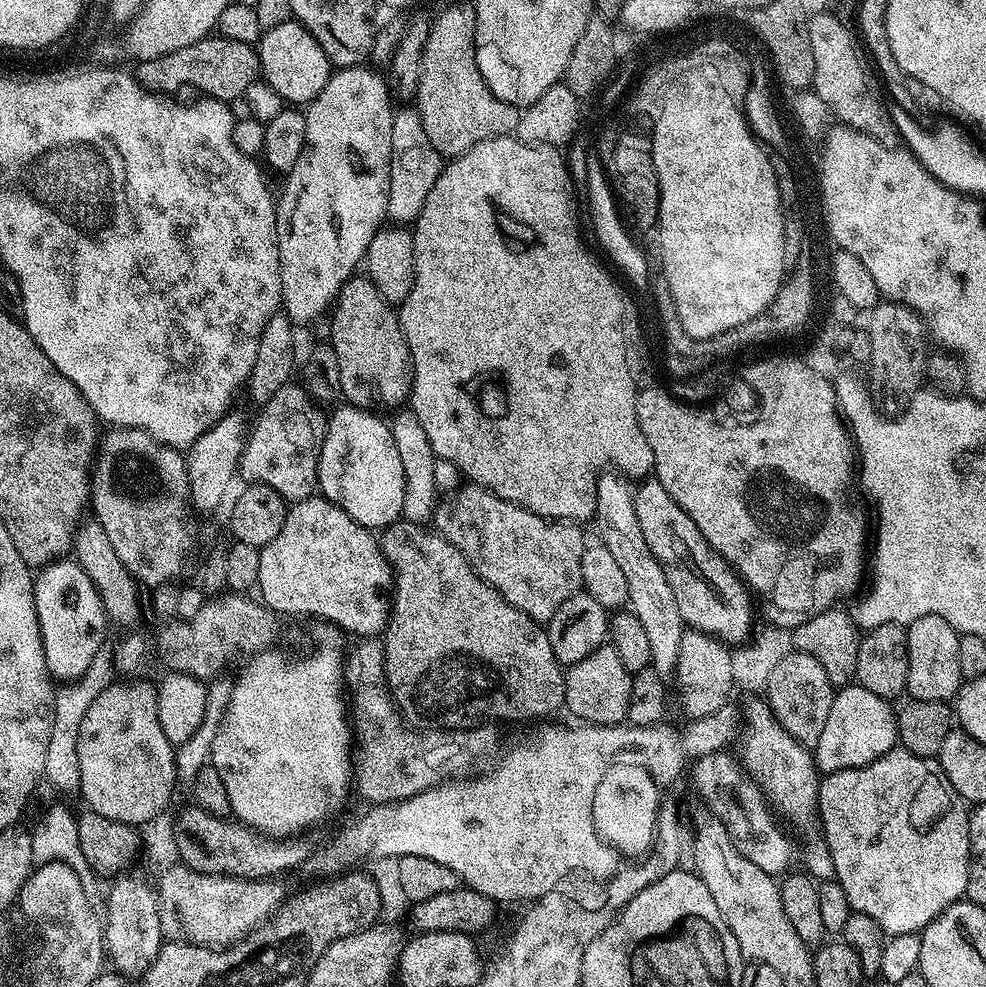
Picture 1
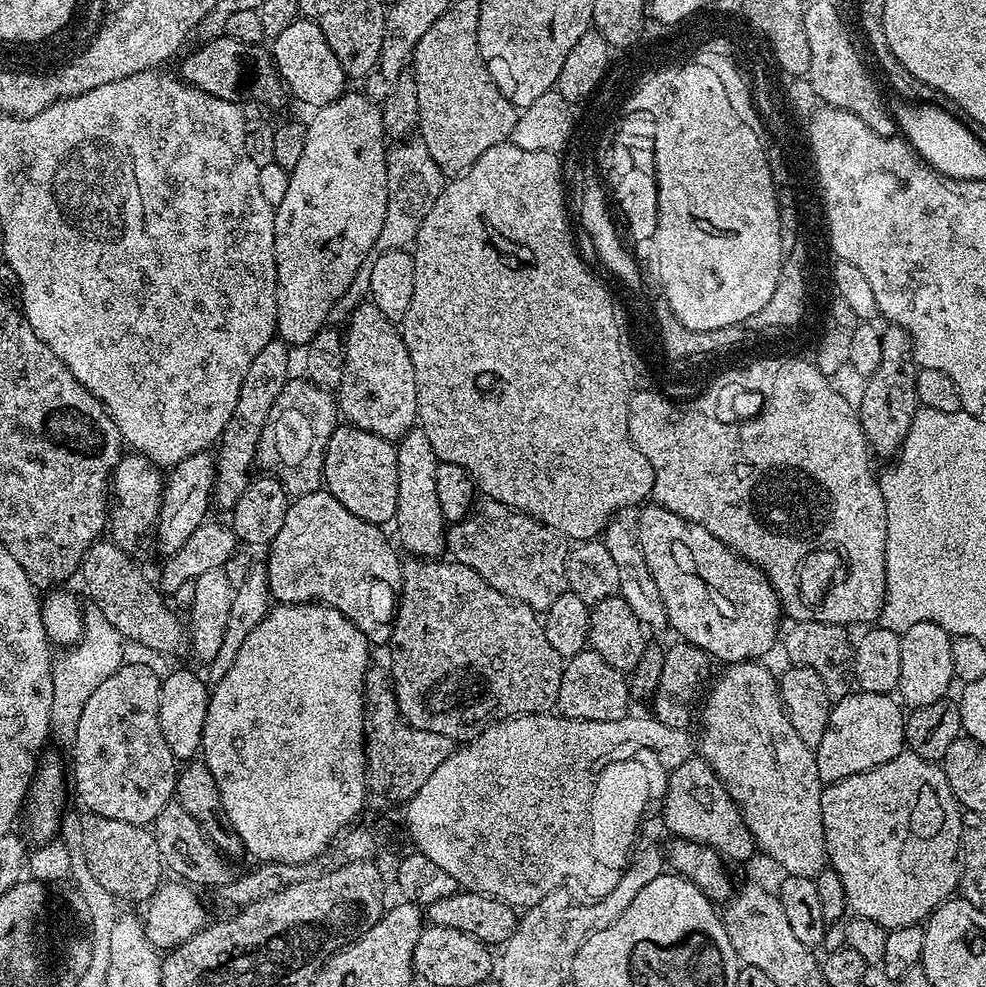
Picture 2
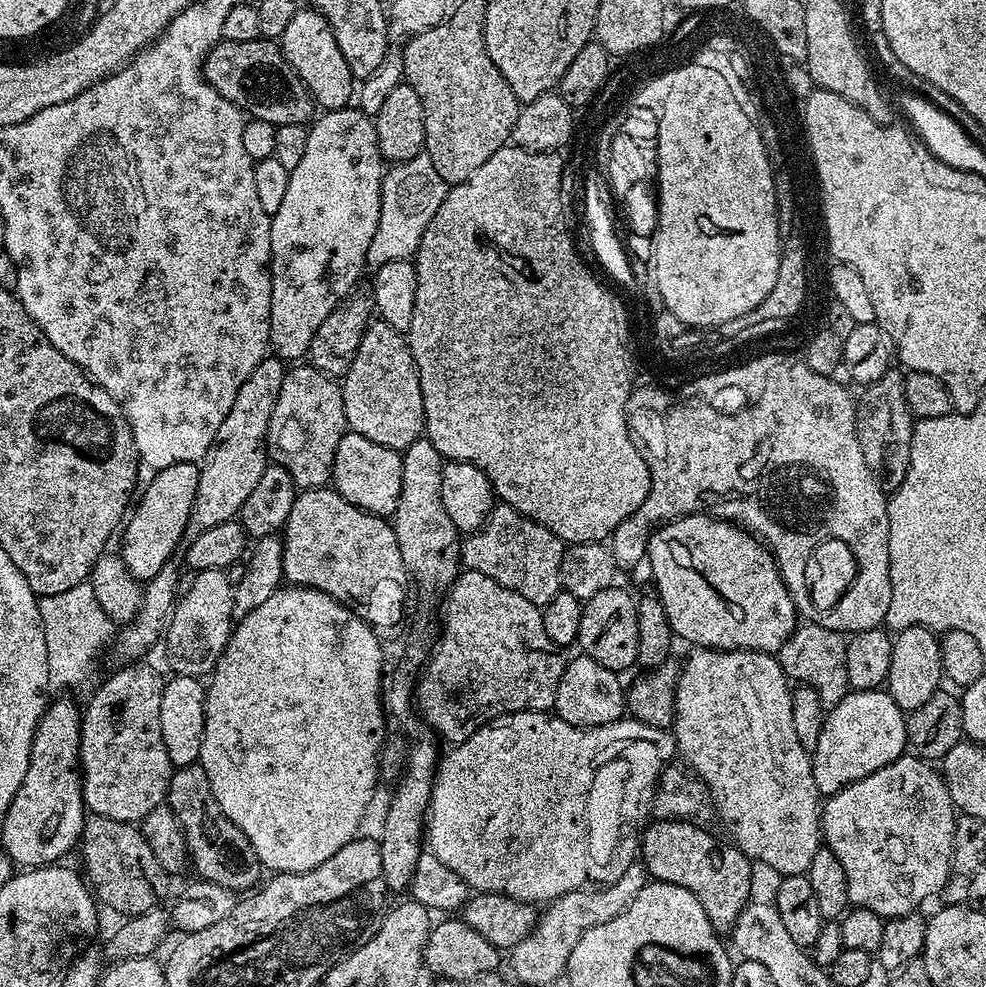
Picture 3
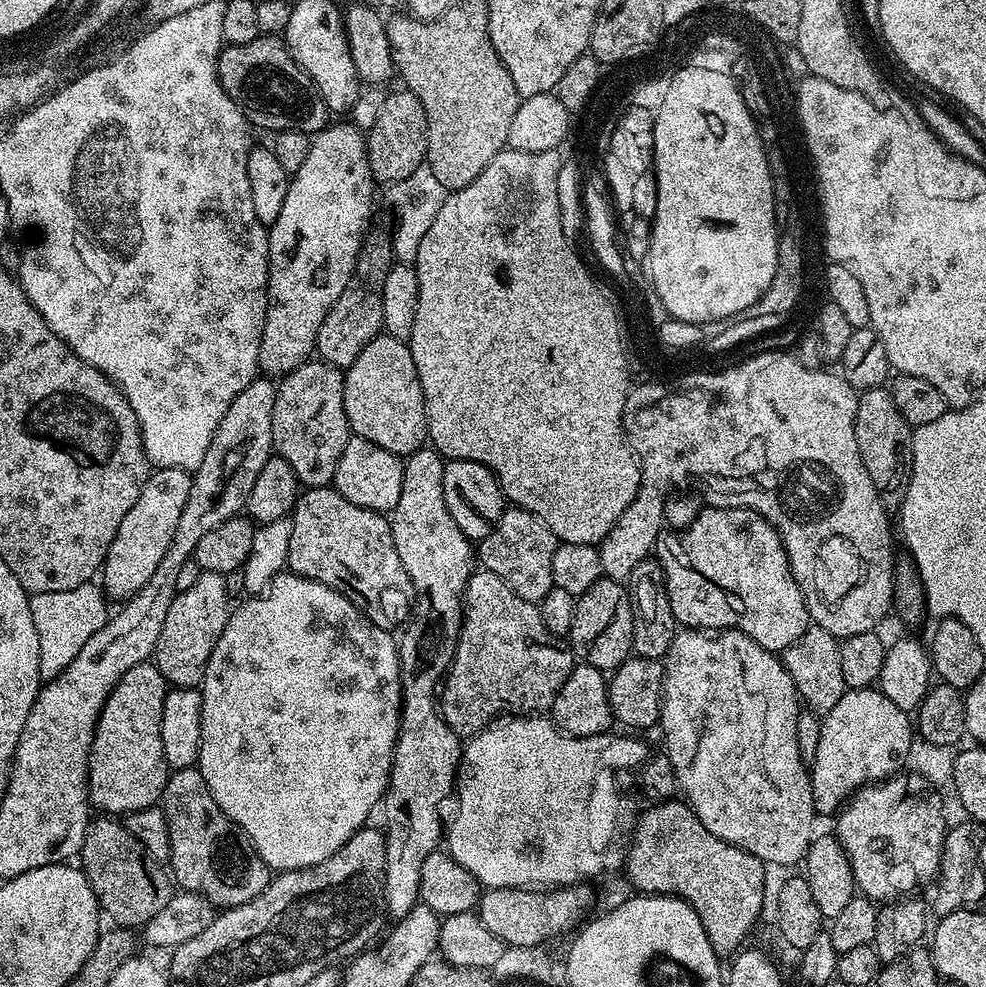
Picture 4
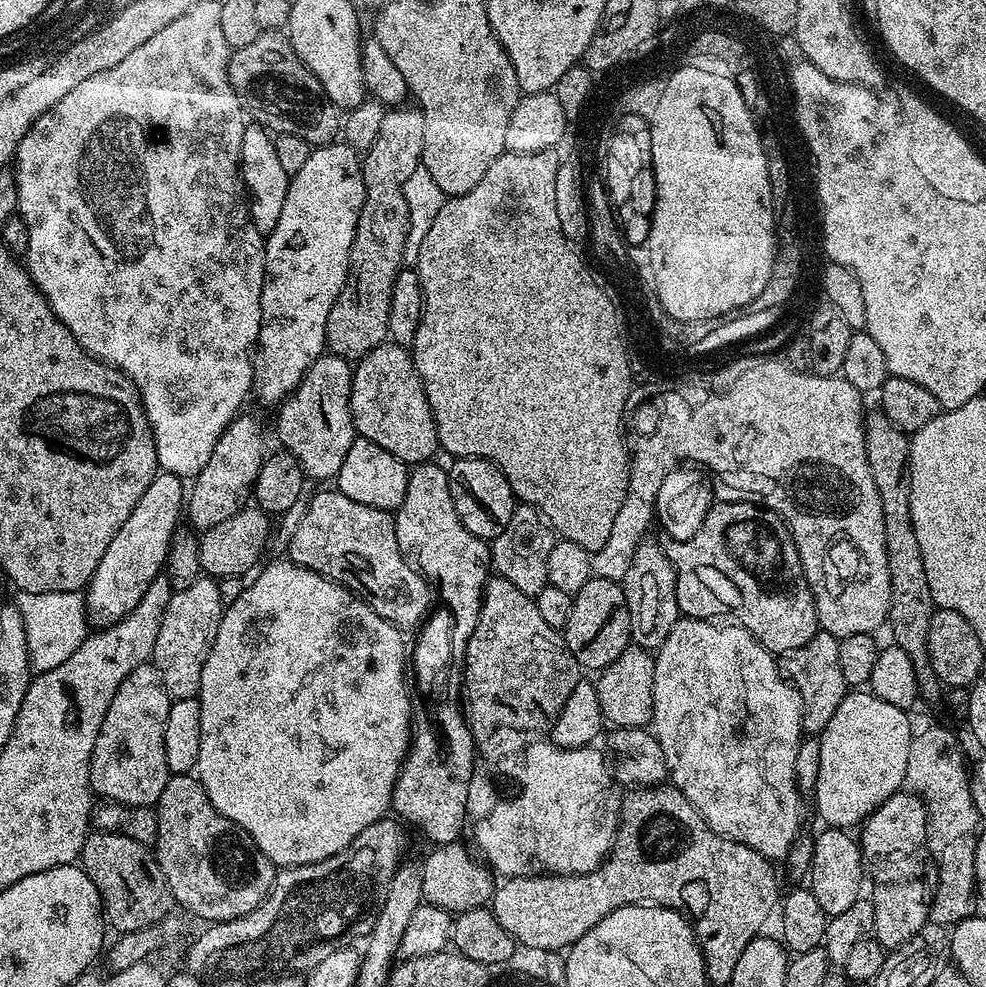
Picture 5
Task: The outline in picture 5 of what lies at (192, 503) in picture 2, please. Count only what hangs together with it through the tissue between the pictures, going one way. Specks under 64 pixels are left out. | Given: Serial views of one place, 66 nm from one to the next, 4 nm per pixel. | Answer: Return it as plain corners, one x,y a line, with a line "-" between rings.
157,471
150,486
146,486
146,494
142,494
142,498
138,498
138,506
134,506
134,510
130,510
130,518
126,518
126,522
122,522
122,530
118,530
118,534
114,534
110,546
106,546
106,554
102,554
102,562
98,562
98,570
94,570
92,581
88,584
86,603
88,615
93,625
116,624
123,616
136,609
138,602
142,602
142,594
146,594
150,582
154,582
154,578
161,575
162,569
167,565
168,553
178,532
176,523
182,520
185,508
185,481
173,472

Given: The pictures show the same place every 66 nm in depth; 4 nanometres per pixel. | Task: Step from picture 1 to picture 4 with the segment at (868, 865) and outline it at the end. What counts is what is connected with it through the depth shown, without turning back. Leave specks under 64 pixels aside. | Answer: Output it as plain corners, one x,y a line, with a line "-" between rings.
904,770
887,780
865,784
839,809
834,835
850,858
857,889
869,900
891,902
905,894
915,893
912,891
927,880
928,883
935,881
940,871
940,851
946,831
944,800
936,792
939,791
925,776
918,775
914,770

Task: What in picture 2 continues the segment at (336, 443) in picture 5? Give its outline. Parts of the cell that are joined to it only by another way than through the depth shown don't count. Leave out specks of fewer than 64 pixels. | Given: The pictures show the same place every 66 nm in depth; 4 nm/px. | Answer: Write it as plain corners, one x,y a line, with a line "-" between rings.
290,378
286,386
282,386
282,394
274,398
270,418
266,418
266,426
262,426
256,464
264,467
261,469
265,473
283,482
289,497
319,492
324,483
326,446
337,426
337,397
329,389
319,388
307,378

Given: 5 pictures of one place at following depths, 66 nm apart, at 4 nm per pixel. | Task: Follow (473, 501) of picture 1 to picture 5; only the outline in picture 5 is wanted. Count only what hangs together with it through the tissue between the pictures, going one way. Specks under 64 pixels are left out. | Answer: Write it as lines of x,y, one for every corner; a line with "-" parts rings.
517,503
510,523
498,538
490,542
490,564
495,575
514,582
522,594
535,598
547,586
550,550
554,543
554,533
547,520
531,504

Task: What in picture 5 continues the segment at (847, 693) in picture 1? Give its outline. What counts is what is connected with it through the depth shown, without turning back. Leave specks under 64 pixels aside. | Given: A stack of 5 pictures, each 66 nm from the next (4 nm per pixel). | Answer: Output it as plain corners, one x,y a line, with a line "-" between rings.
870,690
849,691
818,739
820,757
814,799
816,812
824,819
825,825
845,830
851,829
851,824
861,825
874,809
886,802
886,798
905,787
906,762
910,762
910,716
905,709
882,702
882,698

